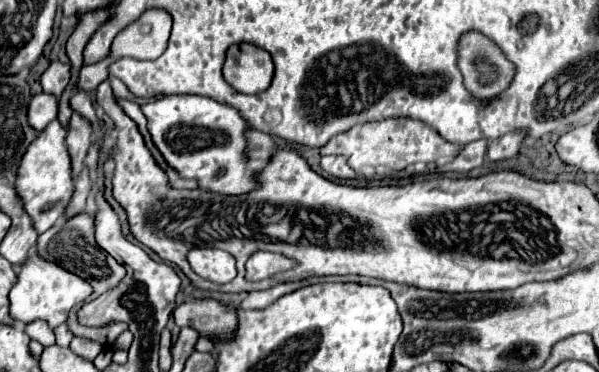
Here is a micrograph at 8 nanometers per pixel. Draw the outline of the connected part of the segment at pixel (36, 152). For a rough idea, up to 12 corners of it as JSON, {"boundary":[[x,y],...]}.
{"boundary":[[52,120],[24,152],[16,196],[38,234],[72,196],[66,130]]}

